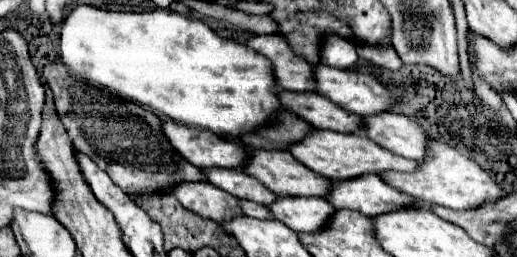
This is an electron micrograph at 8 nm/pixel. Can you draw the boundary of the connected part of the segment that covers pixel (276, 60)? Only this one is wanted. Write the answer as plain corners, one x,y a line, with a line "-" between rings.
277,34
253,36
247,40
247,46
271,60
273,78
279,90
297,90
297,92
313,90
311,84
313,66
307,64
305,58
293,54
281,36

